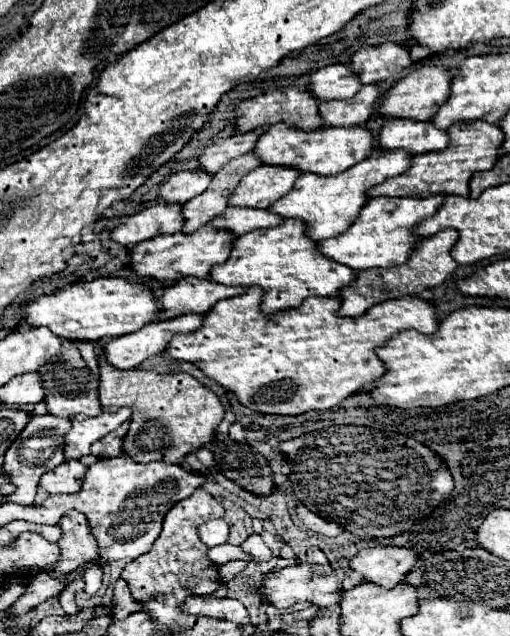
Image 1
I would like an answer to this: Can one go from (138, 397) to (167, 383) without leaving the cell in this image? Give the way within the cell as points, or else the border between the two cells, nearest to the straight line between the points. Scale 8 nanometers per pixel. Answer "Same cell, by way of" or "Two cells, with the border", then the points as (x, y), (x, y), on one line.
Same cell, by way of (154, 394)

